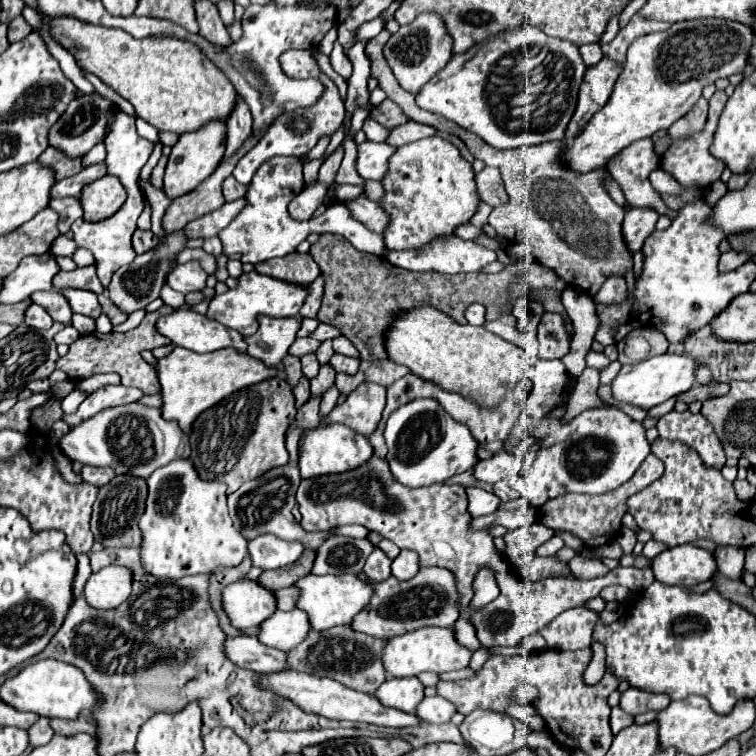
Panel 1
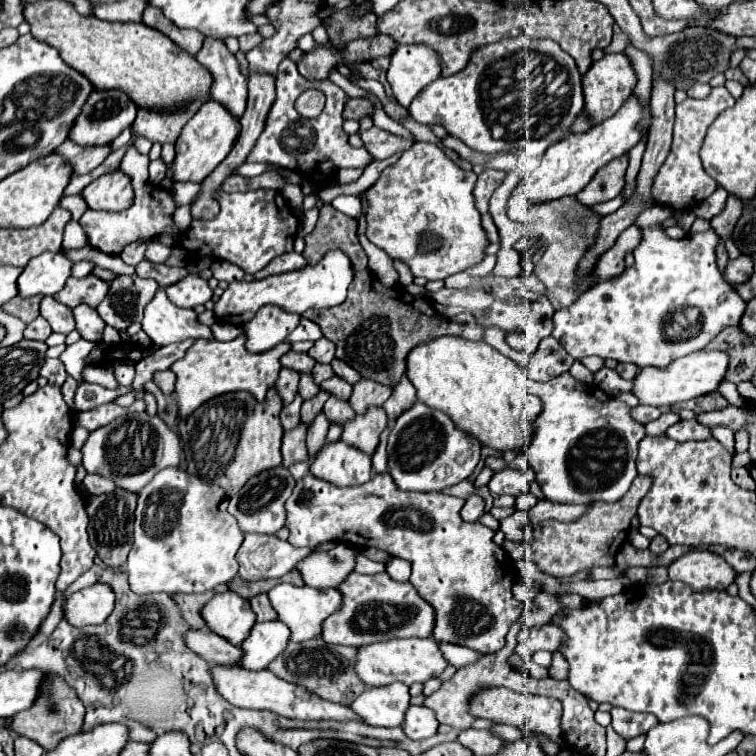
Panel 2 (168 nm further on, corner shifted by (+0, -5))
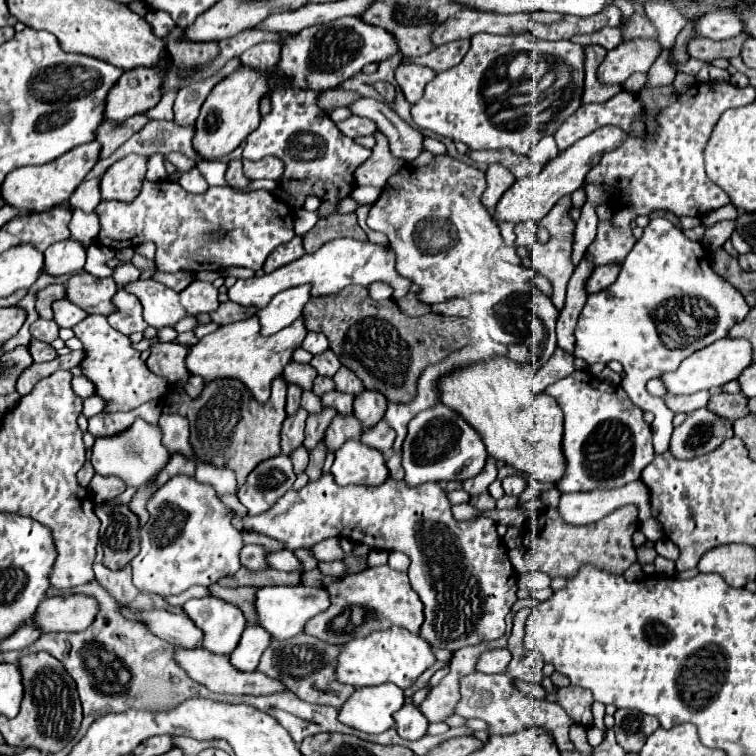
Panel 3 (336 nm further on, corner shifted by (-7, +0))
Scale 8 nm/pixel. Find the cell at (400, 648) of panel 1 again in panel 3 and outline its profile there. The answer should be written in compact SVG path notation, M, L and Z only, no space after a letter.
M391 627L387 631L375 631L367 637L351 639L339 651L335 677L339 683L357 687L371 687L381 683L395 683L401 689L407 689L415 683L415 679L435 663L433 649L427 647L425 639L415 633L409 633L403 627Z

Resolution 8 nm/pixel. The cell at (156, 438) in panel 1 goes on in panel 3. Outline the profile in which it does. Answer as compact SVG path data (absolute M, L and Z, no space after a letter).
M137 419L131 429L113 439L97 439L91 449L91 465L97 475L119 475L129 487L139 487L155 477L169 461L169 451L161 443L161 429Z

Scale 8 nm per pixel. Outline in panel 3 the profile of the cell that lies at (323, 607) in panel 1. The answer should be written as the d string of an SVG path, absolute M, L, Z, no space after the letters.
M287 585L287 587L263 587L255 593L255 625L263 627L273 639L291 639L303 633L303 623L325 611L329 605L329 595L323 587L305 587L305 585Z

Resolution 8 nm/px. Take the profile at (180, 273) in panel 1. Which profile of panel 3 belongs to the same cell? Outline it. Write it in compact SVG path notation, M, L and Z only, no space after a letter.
M193 281L179 293L179 299L189 317L197 317L199 313L213 313L219 307L217 289L205 281Z

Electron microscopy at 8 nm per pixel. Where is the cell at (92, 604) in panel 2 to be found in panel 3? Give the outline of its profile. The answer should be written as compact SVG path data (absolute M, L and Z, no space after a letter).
M69 595L69 597L51 597L39 603L31 623L41 633L73 633L83 631L93 623L97 603L85 595Z

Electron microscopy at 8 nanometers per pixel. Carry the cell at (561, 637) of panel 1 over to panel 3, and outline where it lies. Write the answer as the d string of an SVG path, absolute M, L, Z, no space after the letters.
M524 608L517 611L513 617L513 631L511 631L509 645L507 645L513 659L507 665L507 669L503 673L497 673L497 675L469 673L469 675L461 677L461 681L459 681L461 699L455 705L453 713L459 717L465 717L465 719L469 719L469 717L483 719L487 723L491 735L517 733L517 731L527 729L527 727L543 727L545 731L549 731L555 737L559 751L573 751L575 745L569 739L569 727L573 725L573 719L563 711L563 707L559 707L556 702L549 702L546 699L527 697L515 687L515 679L525 679L527 683L541 683L541 679L543 679L543 673L541 673L543 663L541 663L539 655L523 651L525 622L530 612L531 609Z

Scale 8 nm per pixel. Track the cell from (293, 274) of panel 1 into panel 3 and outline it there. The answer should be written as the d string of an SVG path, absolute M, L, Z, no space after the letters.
M293 237L289 243L283 243L281 247L277 247L267 257L267 261L263 265L263 271L271 273L271 271L275 271L275 269L279 269L279 267L303 257L303 255L305 255L305 249L303 249L303 243L301 243L301 237Z

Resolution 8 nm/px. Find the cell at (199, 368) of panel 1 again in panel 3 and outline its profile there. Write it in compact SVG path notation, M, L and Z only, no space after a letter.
M253 315L243 321L235 321L231 325L219 327L215 333L205 335L197 345L193 345L187 353L185 365L189 373L203 377L205 381L227 377L227 379L239 379L245 383L253 397L259 403L265 403L269 399L269 387L275 377L279 377L285 369L285 365L291 361L291 355L297 347L301 347L303 339L307 335L303 317L293 321L289 327L281 329L275 335L263 337L259 333L259 317Z

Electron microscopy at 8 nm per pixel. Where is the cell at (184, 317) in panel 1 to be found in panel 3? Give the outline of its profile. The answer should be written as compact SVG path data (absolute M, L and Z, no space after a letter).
M137 279L123 285L123 289L141 301L143 317L155 329L165 325L173 327L179 319L185 317L185 311L179 307L179 295L163 283L153 279Z

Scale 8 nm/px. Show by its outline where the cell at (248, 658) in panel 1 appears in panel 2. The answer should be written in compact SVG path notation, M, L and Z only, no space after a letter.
M190 630L184 634L184 638L186 638L186 644L210 664L240 666L240 660L244 656L244 650L240 646L234 646L232 642L224 640L218 634L204 634L200 630Z

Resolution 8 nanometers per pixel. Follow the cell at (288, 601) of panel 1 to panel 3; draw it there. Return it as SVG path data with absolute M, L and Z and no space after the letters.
M217 583L209 587L209 595L211 597L219 597L235 607L239 607L243 611L245 617L249 615L255 615L255 607L253 607L253 597L255 597L255 591L253 587L237 587L237 589L225 589L225 587L219 587Z

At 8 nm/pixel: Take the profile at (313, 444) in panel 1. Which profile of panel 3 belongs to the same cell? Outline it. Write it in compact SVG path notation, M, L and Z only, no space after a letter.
M357 439L347 441L337 453L331 467L335 483L377 487L389 477L385 457L381 451L363 445Z

